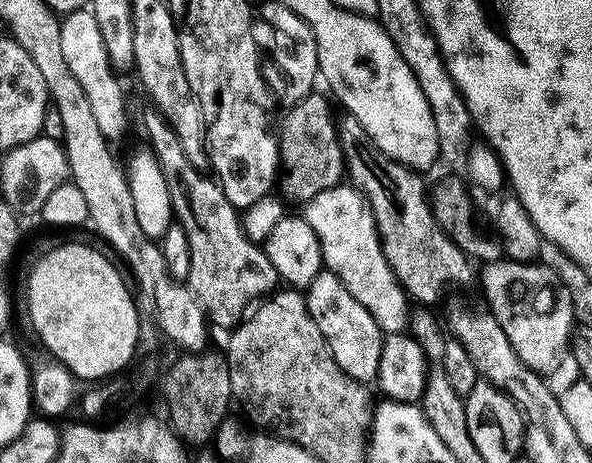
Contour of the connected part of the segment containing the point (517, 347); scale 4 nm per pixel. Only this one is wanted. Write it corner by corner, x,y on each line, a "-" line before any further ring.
499,261
487,263
481,269
489,314
508,337
520,361
531,371
556,370
572,342
570,326
576,321
576,314
569,290
559,283
554,269
541,261

